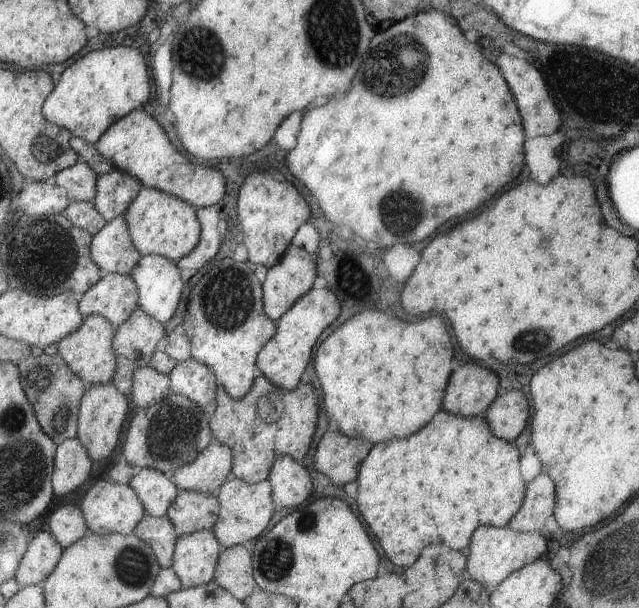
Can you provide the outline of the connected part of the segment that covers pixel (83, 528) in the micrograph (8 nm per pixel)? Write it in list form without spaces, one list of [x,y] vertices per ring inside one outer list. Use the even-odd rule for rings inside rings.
[[[61,505],[47,521],[47,529],[63,550],[82,538],[88,530],[81,510],[75,505]]]

